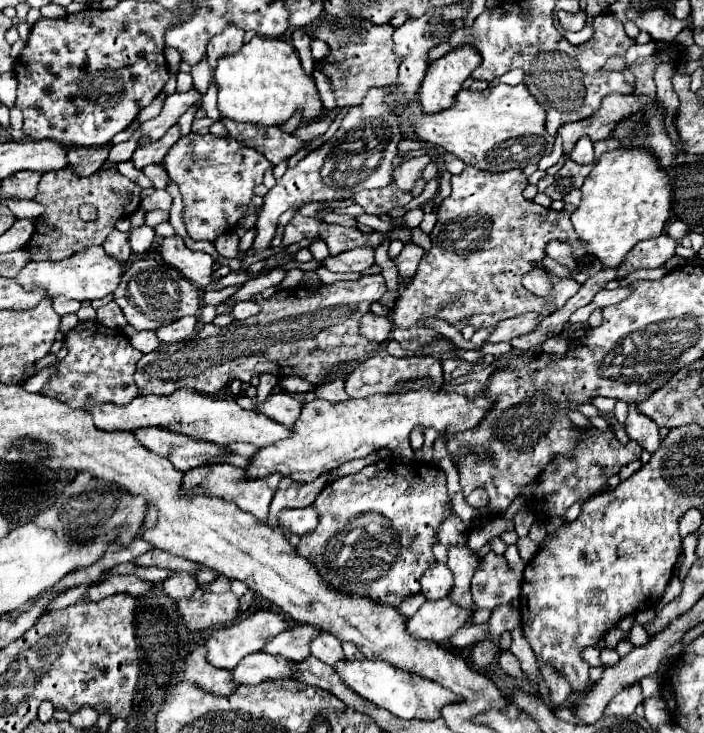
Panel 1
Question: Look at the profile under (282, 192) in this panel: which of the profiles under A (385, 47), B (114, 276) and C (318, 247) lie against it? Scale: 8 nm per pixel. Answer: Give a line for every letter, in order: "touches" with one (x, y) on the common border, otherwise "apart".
A: touches (367, 93)
B: apart
C: apart

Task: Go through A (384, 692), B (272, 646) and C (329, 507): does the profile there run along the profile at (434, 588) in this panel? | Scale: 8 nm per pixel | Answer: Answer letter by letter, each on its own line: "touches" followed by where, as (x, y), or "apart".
A: apart
B: apart
C: touches (422, 575)

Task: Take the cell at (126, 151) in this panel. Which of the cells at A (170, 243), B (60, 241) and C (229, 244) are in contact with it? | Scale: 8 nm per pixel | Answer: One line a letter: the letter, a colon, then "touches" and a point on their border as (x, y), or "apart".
A: apart
B: touches (108, 169)
C: apart

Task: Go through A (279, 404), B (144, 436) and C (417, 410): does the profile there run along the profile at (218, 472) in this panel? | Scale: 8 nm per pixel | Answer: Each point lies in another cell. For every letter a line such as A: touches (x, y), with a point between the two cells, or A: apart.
A: apart
B: touches (196, 466)
C: touches (260, 477)

